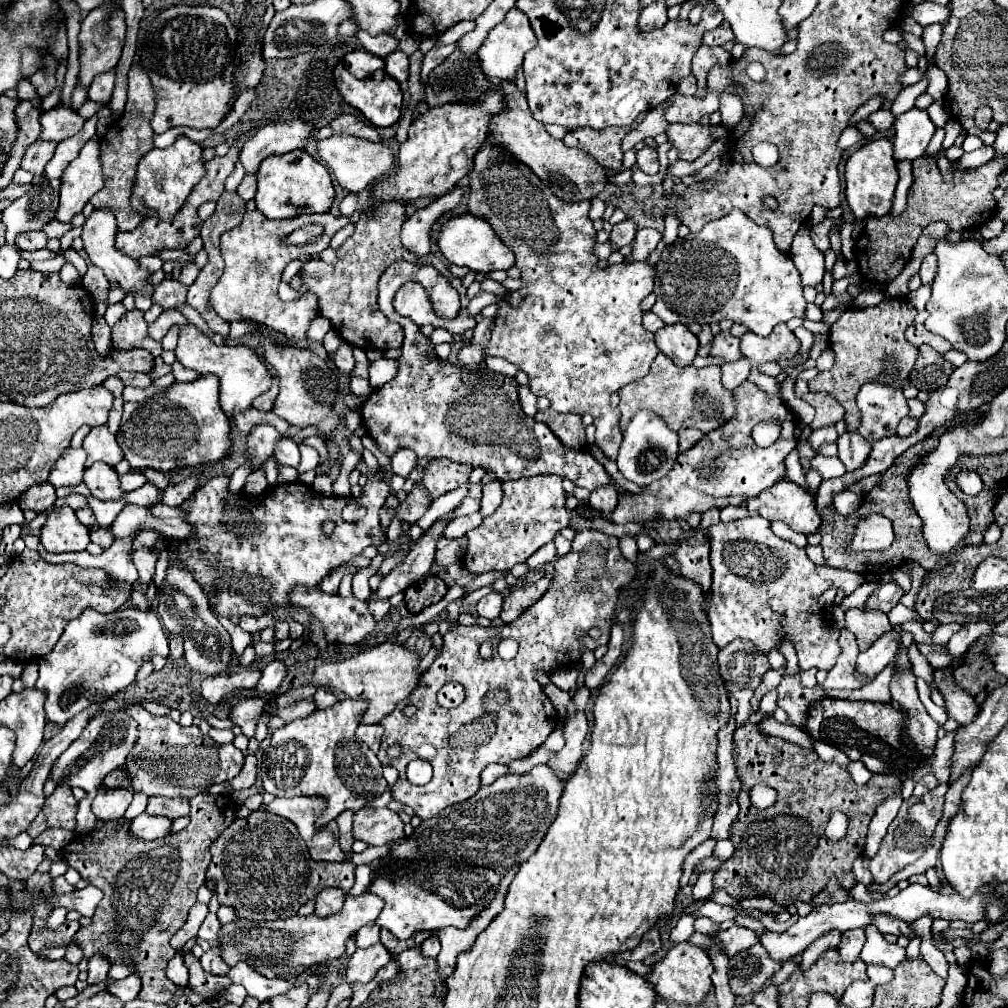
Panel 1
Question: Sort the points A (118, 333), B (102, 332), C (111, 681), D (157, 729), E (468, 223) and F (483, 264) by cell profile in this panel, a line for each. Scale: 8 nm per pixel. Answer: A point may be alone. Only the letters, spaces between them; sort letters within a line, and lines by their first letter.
A
B
C
D
E F

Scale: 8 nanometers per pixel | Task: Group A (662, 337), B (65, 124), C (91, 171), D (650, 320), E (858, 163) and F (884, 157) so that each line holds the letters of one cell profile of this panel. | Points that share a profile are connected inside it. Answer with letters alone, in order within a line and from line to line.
A
B
C
D
E F

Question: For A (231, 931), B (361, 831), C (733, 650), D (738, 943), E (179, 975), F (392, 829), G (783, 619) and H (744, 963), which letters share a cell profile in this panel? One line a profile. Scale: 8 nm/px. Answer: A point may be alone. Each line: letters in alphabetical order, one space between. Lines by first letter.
A
B F
C
D
E
G
H

